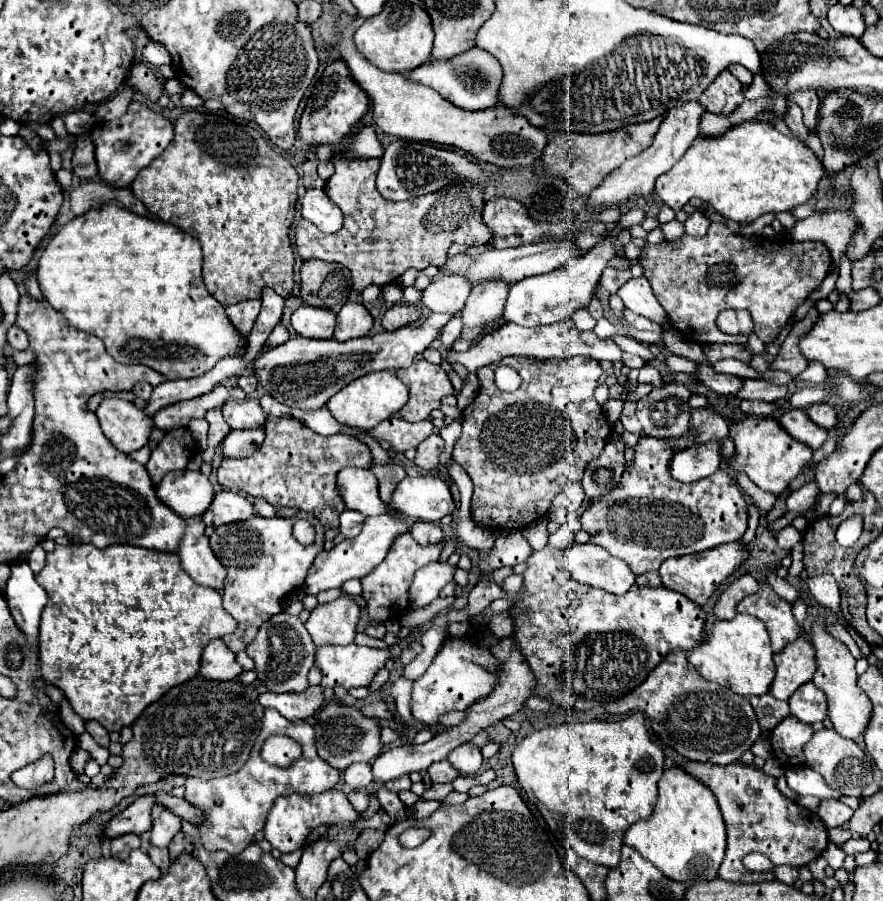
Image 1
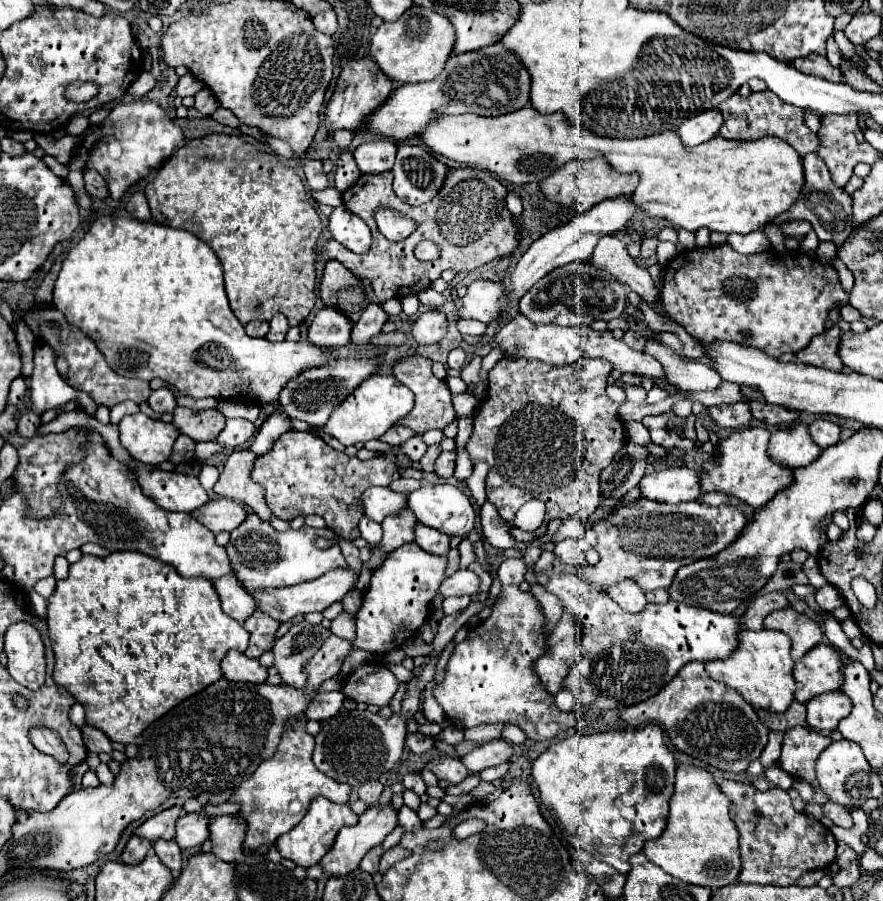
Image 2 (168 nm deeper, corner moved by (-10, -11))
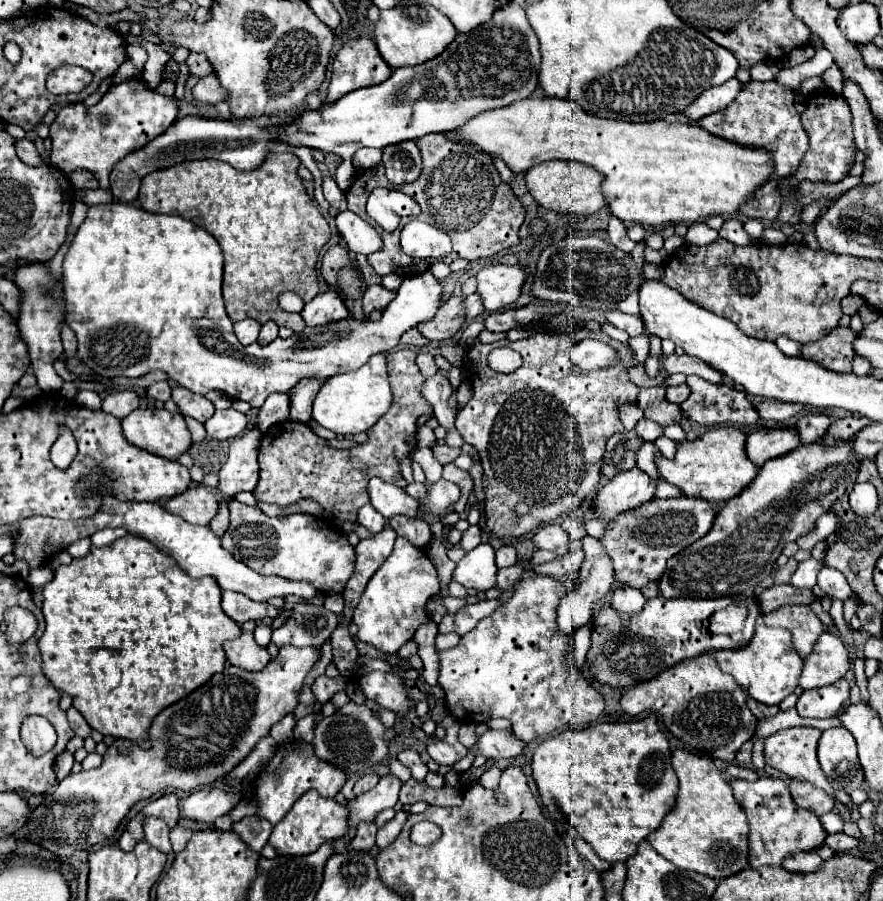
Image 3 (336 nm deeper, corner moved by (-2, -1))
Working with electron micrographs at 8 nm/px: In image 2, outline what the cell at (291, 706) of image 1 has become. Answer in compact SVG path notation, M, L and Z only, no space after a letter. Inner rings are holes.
M320 691L312 703L308 705L306 709L306 715L308 719L314 719L314 721L324 721L324 719L330 719L334 717L340 707L342 707L342 701L344 701L344 693L342 691Z

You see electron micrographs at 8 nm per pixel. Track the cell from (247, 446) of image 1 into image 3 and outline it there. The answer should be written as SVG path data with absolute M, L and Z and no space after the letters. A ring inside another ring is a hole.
M272 393L264 401L264 405L258 409L258 417L256 417L258 429L266 431L276 423L286 421L288 419L288 403L290 403L288 393Z

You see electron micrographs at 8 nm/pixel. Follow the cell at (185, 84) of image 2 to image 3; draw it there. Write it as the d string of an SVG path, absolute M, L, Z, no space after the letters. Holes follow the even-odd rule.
M190 53L188 59L186 59L186 65L190 69L190 75L194 75L198 79L202 79L202 77L212 73L212 67L210 67L208 59L204 55L200 55L200 53Z

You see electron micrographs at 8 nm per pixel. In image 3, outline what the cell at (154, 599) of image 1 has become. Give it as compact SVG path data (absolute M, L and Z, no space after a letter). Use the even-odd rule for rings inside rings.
M126 535L122 539L116 539L112 545L108 547L90 547L86 557L80 559L72 559L70 565L60 565L54 571L54 579L44 587L44 605L42 605L42 613L46 619L46 631L38 641L38 647L42 651L42 659L44 659L44 675L52 681L52 685L58 691L68 693L74 699L74 707L84 715L84 719L88 721L88 725L96 731L100 731L102 735L112 735L112 737L124 737L124 739L132 739L136 743L140 743L144 749L150 745L148 743L148 727L154 719L154 715L160 713L160 709L168 707L170 703L174 703L176 699L182 699L184 695L192 693L196 687L204 685L214 673L220 673L224 669L226 663L226 655L222 649L222 643L226 639L236 639L240 635L240 627L236 621L228 619L228 615L224 615L222 607L220 607L220 587L212 577L202 577L202 579L190 579L170 555L164 555L162 551L158 551L154 545L150 545L146 539L140 539L136 535Z

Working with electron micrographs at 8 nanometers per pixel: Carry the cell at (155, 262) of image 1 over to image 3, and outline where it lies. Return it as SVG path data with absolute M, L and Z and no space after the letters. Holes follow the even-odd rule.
M128 203L92 205L62 263L64 317L76 333L78 357L102 377L136 379L160 369L192 393L206 395L216 389L232 399L242 399L252 407L260 407L270 393L288 393L304 377L328 379L362 367L376 353L394 349L404 331L434 317L442 299L440 281L436 281L430 271L424 271L402 281L396 297L382 311L380 321L354 321L348 317L328 323L326 337L324 327L306 327L288 339L276 337L268 345L256 341L244 347L236 339L232 321L224 309L222 263L224 257L218 241L192 221L176 215L148 213Z

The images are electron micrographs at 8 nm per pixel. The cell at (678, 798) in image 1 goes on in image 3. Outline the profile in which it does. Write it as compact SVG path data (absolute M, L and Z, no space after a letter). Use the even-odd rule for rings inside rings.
M678 749L672 753L672 769L678 775L680 789L672 811L662 827L648 835L648 843L658 855L680 869L710 875L720 881L748 867L748 823L746 813L736 803L732 787L714 765L714 761Z

